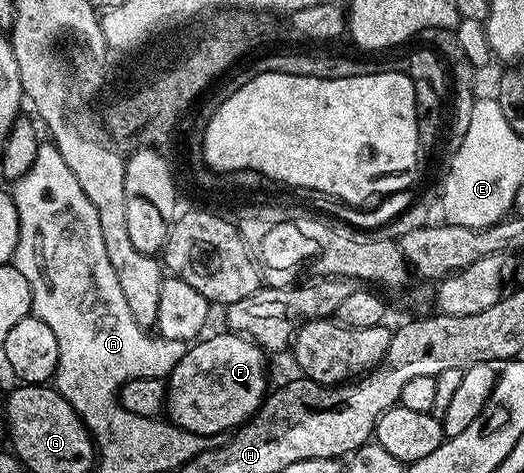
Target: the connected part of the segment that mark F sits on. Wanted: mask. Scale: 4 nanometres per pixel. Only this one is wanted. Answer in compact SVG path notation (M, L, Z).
M225 333L195 341L168 375L164 414L182 430L203 436L225 435L250 419L268 393L267 355L262 347L241 334Z

